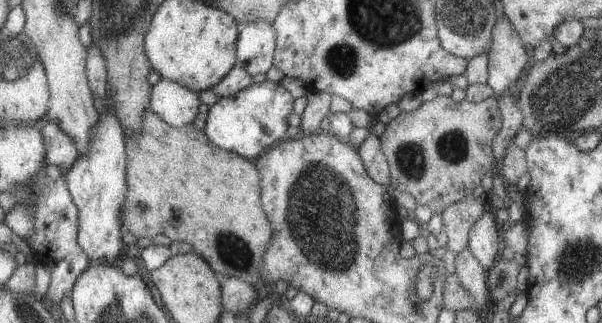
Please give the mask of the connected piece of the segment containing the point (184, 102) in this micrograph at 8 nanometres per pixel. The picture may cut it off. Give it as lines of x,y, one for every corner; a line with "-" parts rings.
166,78
152,86
150,111
160,116
168,125
182,127
198,117
201,95

